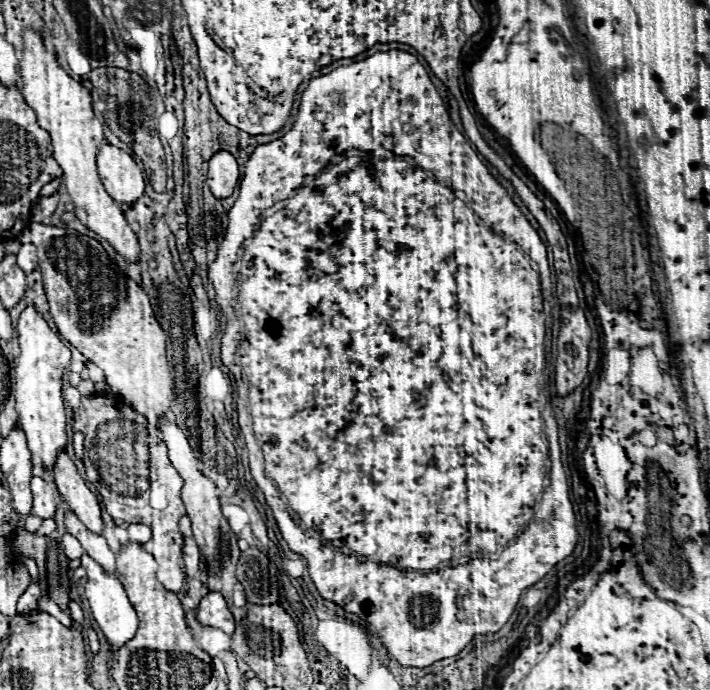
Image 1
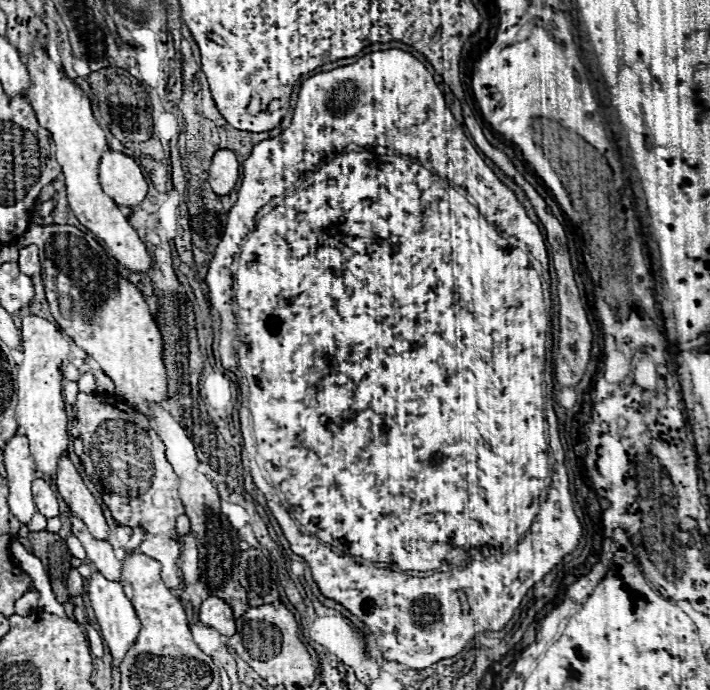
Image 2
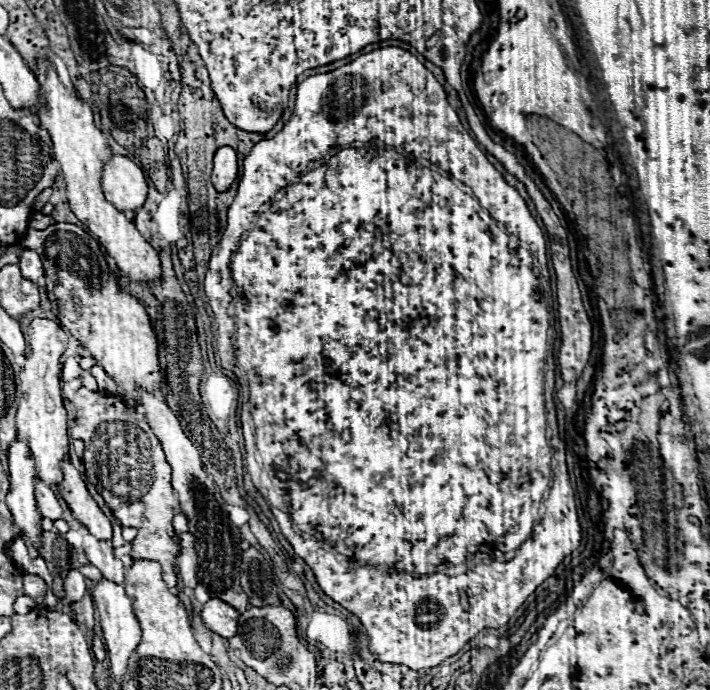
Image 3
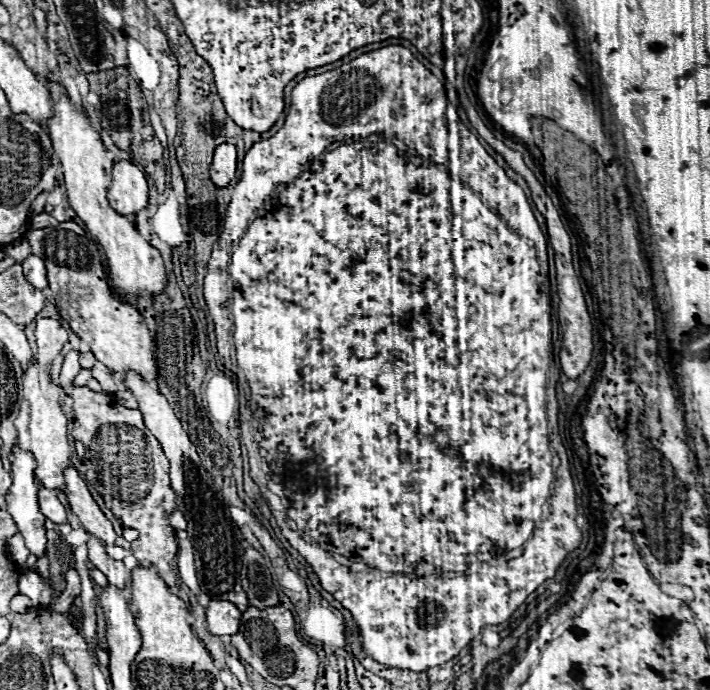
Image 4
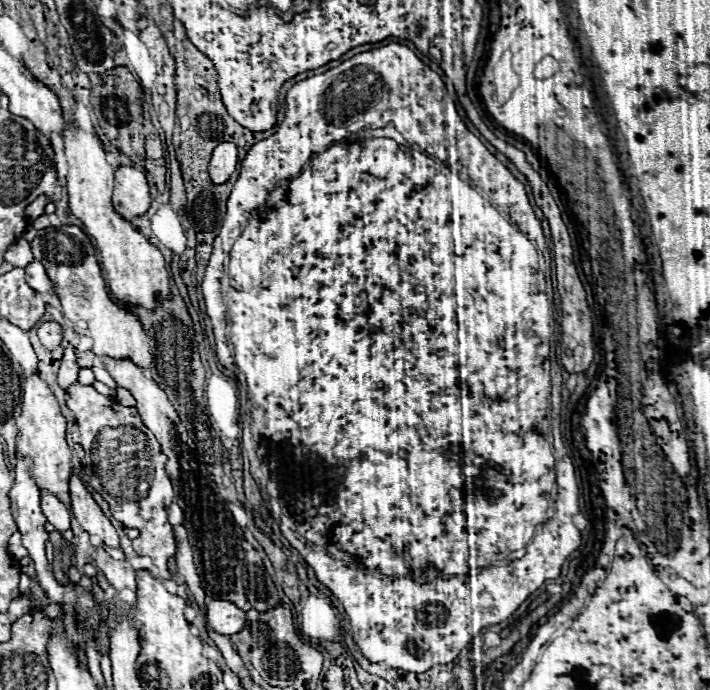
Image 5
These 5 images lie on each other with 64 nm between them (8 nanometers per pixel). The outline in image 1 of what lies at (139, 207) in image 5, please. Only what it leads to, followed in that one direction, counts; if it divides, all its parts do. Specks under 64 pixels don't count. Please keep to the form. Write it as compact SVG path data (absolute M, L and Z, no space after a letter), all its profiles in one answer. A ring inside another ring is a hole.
M102 144L98 148L96 164L106 192L116 202L132 204L144 194L144 174L128 152L112 144Z

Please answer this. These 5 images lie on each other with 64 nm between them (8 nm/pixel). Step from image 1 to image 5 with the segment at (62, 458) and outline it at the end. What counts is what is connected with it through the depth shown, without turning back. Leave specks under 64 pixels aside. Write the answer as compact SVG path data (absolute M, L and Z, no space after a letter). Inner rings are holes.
M70 474L70 498L72 498L72 514L76 516L80 526L88 534L100 536L106 546L118 548L120 542L118 542L118 534L116 534L114 526L102 514L102 510L94 502L92 494L86 490L84 482L76 474Z

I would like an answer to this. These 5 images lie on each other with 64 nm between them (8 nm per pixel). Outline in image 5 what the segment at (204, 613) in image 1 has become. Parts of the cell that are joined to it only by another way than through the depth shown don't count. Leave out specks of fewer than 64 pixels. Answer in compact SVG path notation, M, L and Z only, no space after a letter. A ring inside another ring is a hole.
M212 600L208 606L208 624L214 632L232 636L238 634L246 624L246 614L236 604L226 600Z

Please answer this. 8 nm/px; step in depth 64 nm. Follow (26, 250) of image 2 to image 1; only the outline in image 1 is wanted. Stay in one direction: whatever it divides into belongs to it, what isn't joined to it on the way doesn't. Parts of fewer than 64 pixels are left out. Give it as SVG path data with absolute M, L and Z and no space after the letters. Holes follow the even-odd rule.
M22 244L20 252L18 252L18 266L24 272L32 272L38 266L38 258L36 258L34 244Z

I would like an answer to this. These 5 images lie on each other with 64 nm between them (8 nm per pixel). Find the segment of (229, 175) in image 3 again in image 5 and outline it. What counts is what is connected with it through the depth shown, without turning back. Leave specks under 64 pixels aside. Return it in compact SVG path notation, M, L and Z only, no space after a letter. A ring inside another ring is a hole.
M222 142L214 148L212 152L212 160L210 160L210 178L214 184L224 184L230 180L230 176L236 172L236 164L238 164L238 154L236 154L236 146L230 142Z

